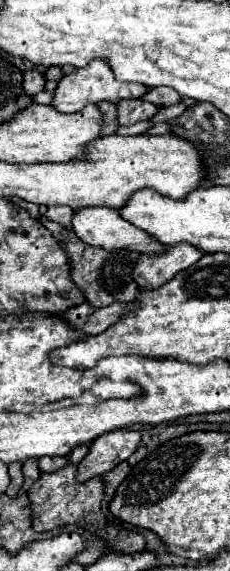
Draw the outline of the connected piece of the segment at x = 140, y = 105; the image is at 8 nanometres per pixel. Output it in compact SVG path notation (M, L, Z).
M129 99L129 101L121 101L117 105L117 119L119 119L119 125L133 125L133 123L151 119L157 111L159 111L159 107L149 101Z

